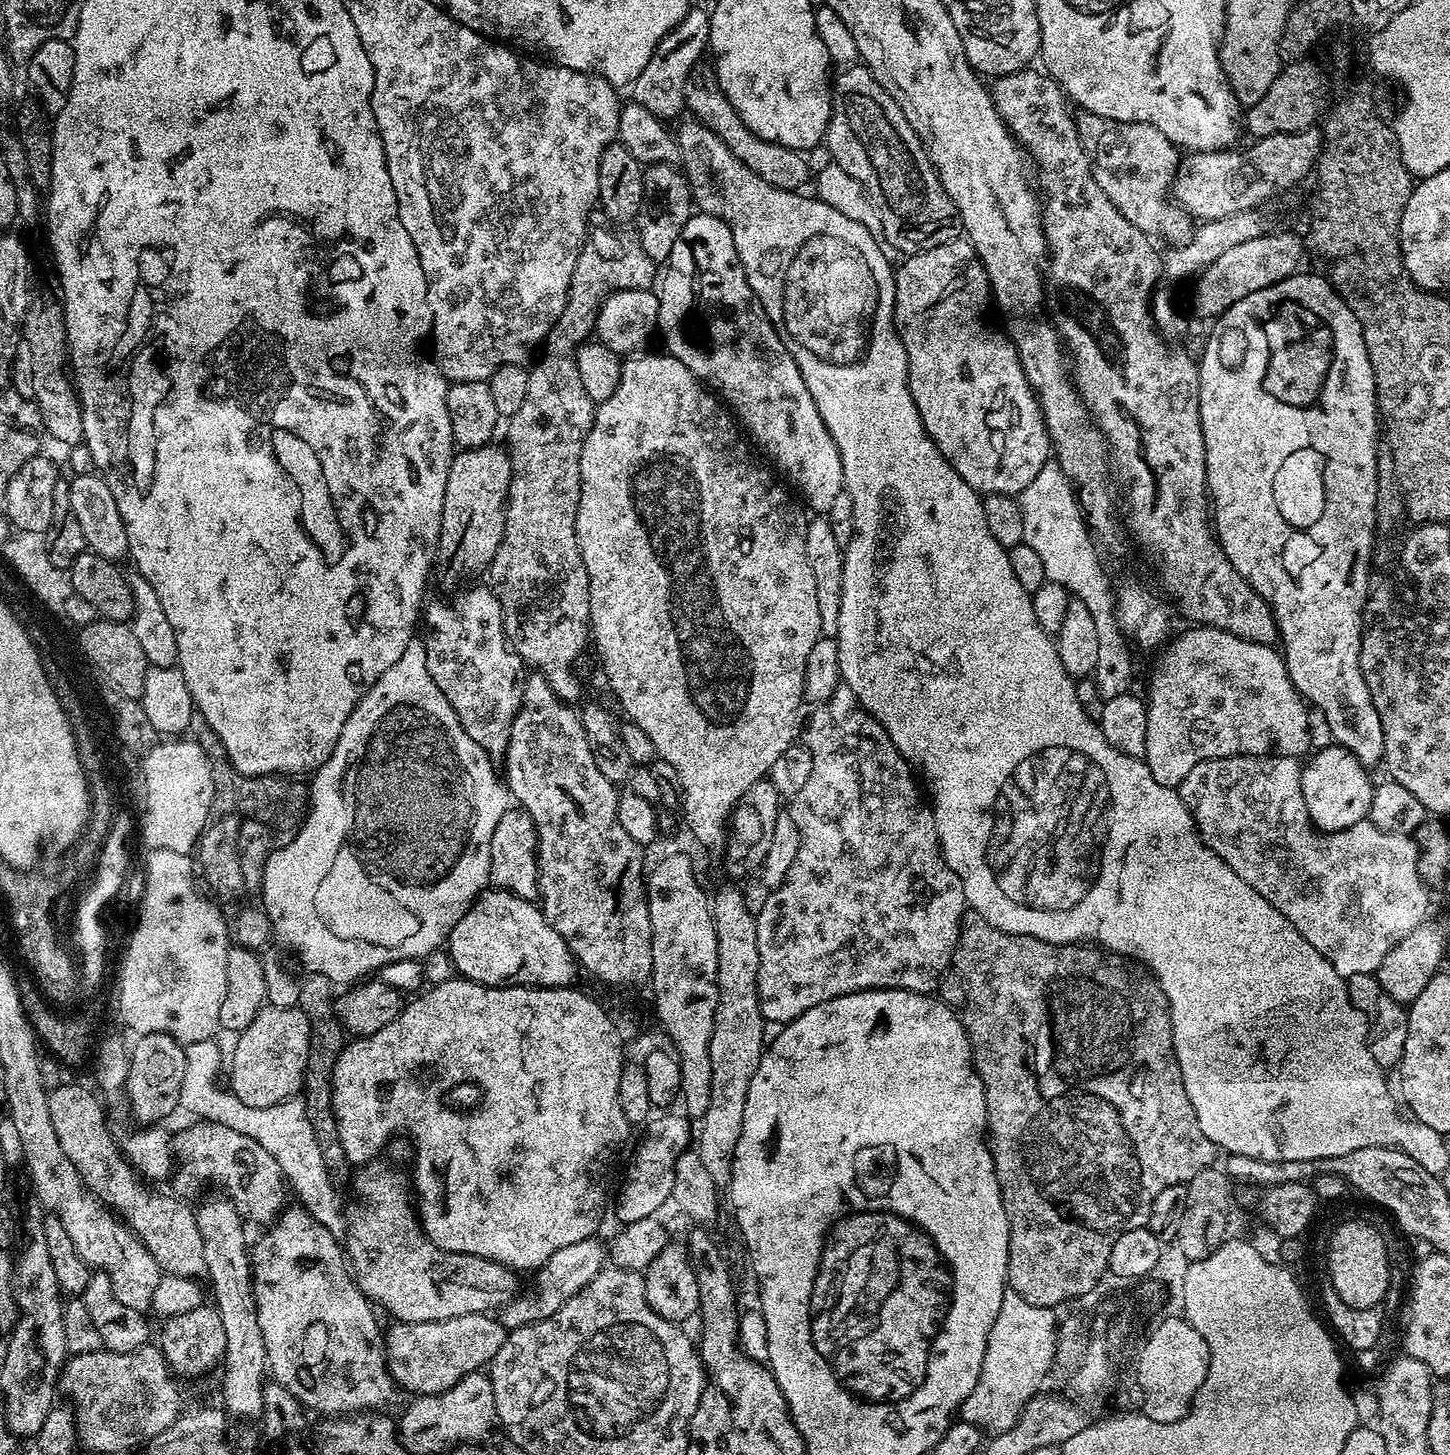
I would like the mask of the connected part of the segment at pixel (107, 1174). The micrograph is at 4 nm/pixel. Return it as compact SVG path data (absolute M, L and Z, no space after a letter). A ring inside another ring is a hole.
M57 1083L48 1093L50 1122L54 1122L54 1134L58 1134L62 1151L70 1162L74 1162L84 1185L140 1239L161 1273L203 1277L208 1267L195 1211L191 1207L188 1209L183 1199L175 1195L163 1196L152 1189L155 1187L145 1183L128 1163L118 1140L112 1137L108 1120L104 1117L104 1108L92 1097L91 1090L80 1084L64 1083Z

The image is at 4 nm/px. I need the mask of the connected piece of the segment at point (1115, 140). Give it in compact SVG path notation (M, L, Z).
M1086 110L1079 111L1075 117L1076 129L1088 152L1095 180L1122 216L1149 236L1166 240L1167 245L1187 243L1194 231L1193 217L1175 201L1166 200L1180 169L1181 149L1149 123L1106 119Z

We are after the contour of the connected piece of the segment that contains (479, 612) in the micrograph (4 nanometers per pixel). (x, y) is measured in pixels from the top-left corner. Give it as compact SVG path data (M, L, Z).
M491 587L468 588L460 592L449 604L427 605L423 613L423 623L428 623L428 629L422 633L424 649L426 650L426 670L430 670L430 678L434 678L434 686L446 694L446 702L458 714L460 725L482 746L482 750L493 762L503 761L510 730L520 706L524 703L524 681L526 665L520 656L513 652L508 635L504 632L504 611L500 600Z

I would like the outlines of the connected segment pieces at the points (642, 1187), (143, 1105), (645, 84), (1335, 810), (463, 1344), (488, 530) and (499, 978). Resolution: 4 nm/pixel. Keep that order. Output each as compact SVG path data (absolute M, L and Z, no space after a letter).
M683 1115L680 1116L664 1116L661 1120L653 1119L647 1125L648 1133L645 1134L644 1141L641 1142L640 1149L637 1150L636 1157L628 1168L628 1181L620 1192L620 1205L616 1208L616 1216L620 1219L621 1225L653 1219L657 1215L656 1211L667 1200L673 1199L672 1175L676 1159L686 1151L687 1144L684 1143L688 1140L689 1121Z
M155 1032L131 1045L126 1096L128 1092L128 1104L132 1107L132 1112L136 1115L136 1120L140 1123L140 1126L159 1125L164 1122L160 1120L166 1119L172 1111L177 1111L180 1102L180 1091L182 1090L182 1078L186 1074L187 1065L185 1045L179 1044L173 1036Z
M699 6L689 8L682 22L669 30L662 42L658 42L650 62L646 62L646 70L642 70L642 74L638 74L636 81L630 85L630 92L636 95L633 96L635 103L646 106L646 110L650 110L650 114L654 114L659 120L675 121L685 111L686 78L695 64L701 63L703 56L700 55L709 47L711 21L711 15L705 9L703 12Z
M1335 742L1329 745L1329 748L1316 753L1313 751L1307 757L1308 764L1306 760L1300 773L1302 798L1306 802L1308 816L1320 831L1341 832L1368 819L1374 780L1368 777L1371 776L1369 769L1358 762L1358 758L1350 754L1350 750Z
M476 1313L474 1315L463 1315L461 1318L456 1319L448 1319L444 1320L441 1323L416 1323L416 1324L401 1324L399 1322L393 1323L392 1328L385 1333L385 1347L388 1351L389 1357L389 1372L393 1378L393 1381L400 1387L400 1385L412 1392L410 1394L413 1395L440 1395L447 1389L453 1388L464 1376L468 1376L470 1373L474 1371L479 1371L482 1367L485 1367L488 1363L491 1363L491 1360L501 1349L502 1342L505 1341L507 1336L507 1329L503 1328L503 1326L496 1320L492 1320L491 1315L487 1313Z
M499 443L484 444L481 448L465 448L457 451L446 478L446 494L442 502L442 522L438 541L438 556L448 563L452 576L468 576L491 565L498 554L498 546L504 537L504 507L508 505L508 491L512 481L512 457Z
M488 890L465 912L446 937L447 959L459 975L487 988L519 986L522 988L567 988L573 983L578 965L564 939L551 928L544 913L531 900L511 896L508 892Z

